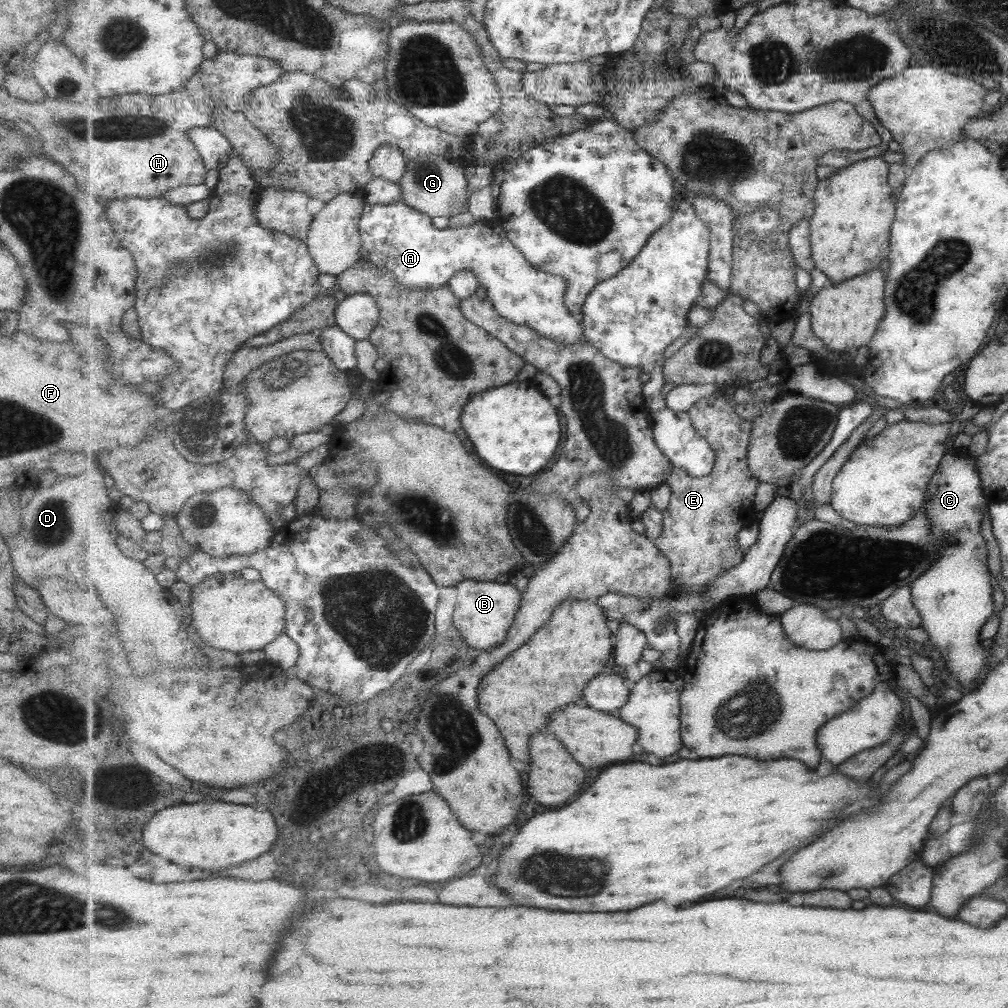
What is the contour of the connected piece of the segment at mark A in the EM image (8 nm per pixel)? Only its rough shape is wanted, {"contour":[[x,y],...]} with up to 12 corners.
{"contour":[[407,203],[367,204],[361,259],[402,287],[475,272],[539,336],[587,343],[569,280],[503,226],[443,230]]}

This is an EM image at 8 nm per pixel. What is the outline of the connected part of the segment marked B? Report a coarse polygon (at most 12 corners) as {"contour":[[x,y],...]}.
{"contour":[[457,583],[454,626],[489,652],[515,624],[522,591],[510,583]]}

